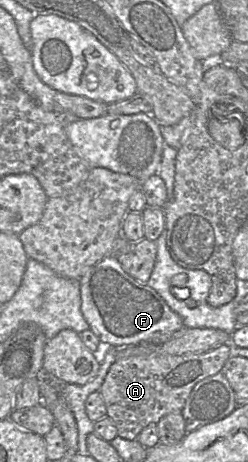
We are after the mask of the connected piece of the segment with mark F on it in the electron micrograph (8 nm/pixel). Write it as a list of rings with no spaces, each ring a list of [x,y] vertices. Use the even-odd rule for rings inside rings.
[[[115,255],[89,267],[79,278],[81,312],[99,340],[114,348],[140,343],[162,344],[184,328],[182,318],[147,284],[124,271]]]

